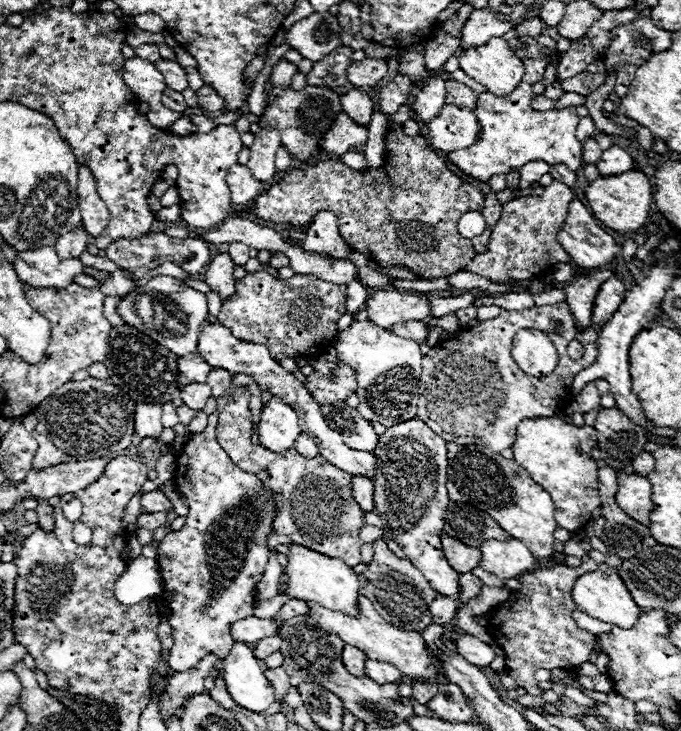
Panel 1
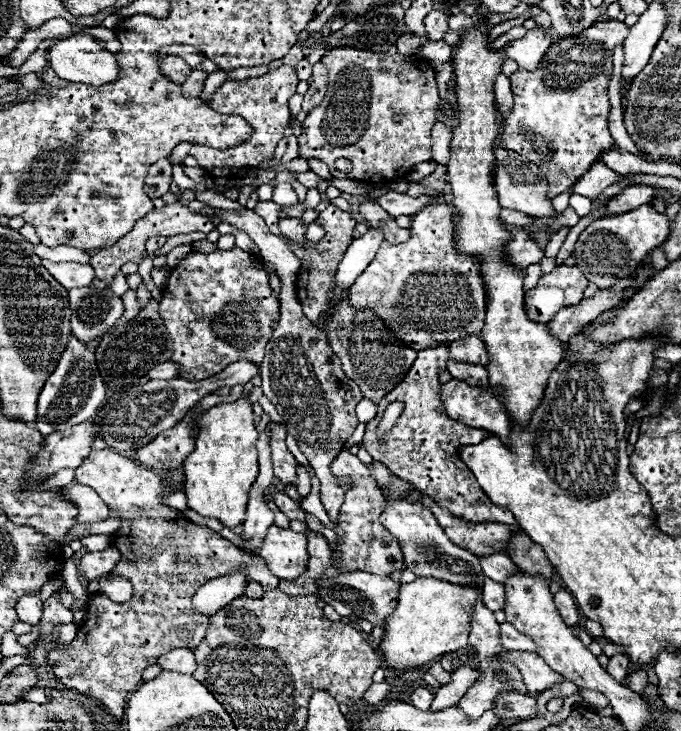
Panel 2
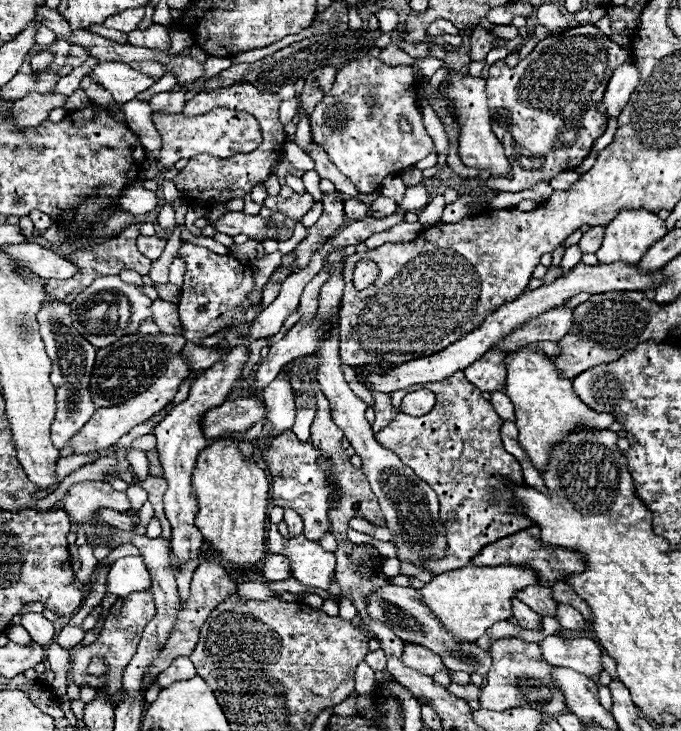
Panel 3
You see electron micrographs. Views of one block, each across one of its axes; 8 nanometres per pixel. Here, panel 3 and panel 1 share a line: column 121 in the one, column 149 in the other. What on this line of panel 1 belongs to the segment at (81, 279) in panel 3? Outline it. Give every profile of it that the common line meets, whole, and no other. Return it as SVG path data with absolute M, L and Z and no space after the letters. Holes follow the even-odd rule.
M150 232L150 234L144 234L142 238L136 238L136 240L122 240L120 238L120 240L112 242L106 248L106 258L116 262L128 274L132 274L134 280L144 278L146 272L158 268L162 262L176 262L188 274L200 274L200 270L206 268L206 264L210 262L210 244L206 244L206 240L202 240L200 236L188 238L188 240L178 240L178 238L166 236L164 232Z

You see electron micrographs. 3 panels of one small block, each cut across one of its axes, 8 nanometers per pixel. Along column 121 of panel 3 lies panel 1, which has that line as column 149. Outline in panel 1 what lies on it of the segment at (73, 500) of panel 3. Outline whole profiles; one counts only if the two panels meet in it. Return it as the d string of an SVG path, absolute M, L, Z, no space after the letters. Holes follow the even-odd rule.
M152 490L140 496L140 504L144 512L170 512L170 500L160 492L160 490Z

